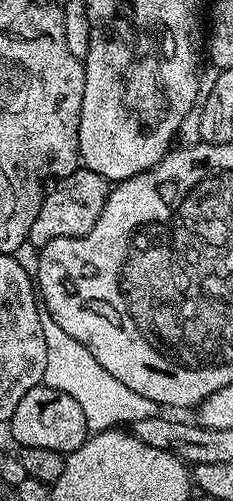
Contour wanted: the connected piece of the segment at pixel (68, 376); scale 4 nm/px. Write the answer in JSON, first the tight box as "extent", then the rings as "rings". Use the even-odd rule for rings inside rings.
{"extent":[40,307,158,433],"rings":[[[46,307],[40,309],[40,321],[42,322],[42,334],[46,334],[46,370],[44,371],[43,383],[54,390],[62,390],[62,394],[70,394],[78,406],[82,406],[82,414],[86,414],[86,426],[89,433],[111,432],[121,426],[130,426],[134,422],[142,422],[142,418],[150,418],[157,415],[158,406],[150,398],[142,398],[138,390],[130,390],[130,386],[118,382],[114,374],[109,374],[50,314]]]}

